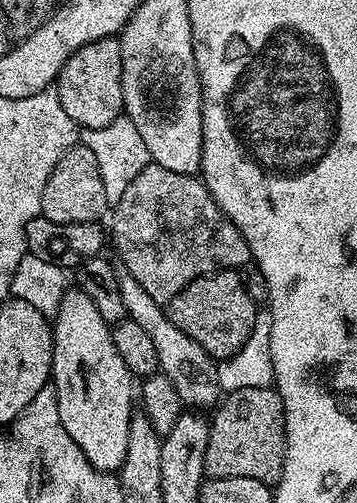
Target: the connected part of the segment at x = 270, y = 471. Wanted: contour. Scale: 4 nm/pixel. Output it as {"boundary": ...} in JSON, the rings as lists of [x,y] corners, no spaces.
{"boundary":[[[274,387],[246,388],[226,393],[210,417],[211,433],[209,446],[205,450],[206,475],[211,478],[257,478],[268,486],[274,485],[283,475],[283,453],[287,443],[287,436],[283,433],[282,411],[283,403],[279,401],[279,393]]]}

